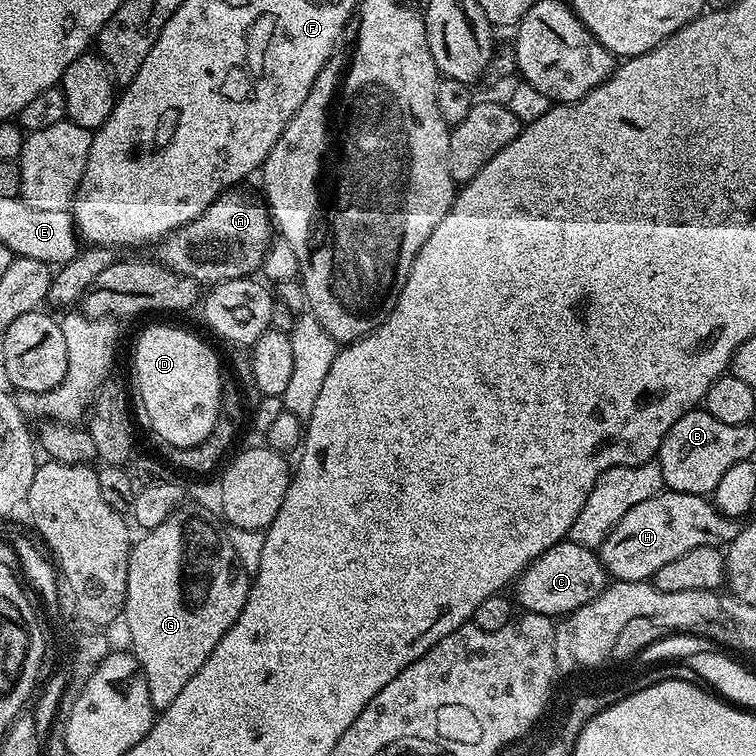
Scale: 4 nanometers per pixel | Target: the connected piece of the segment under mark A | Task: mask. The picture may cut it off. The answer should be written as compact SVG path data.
M240 191L221 192L217 200L210 202L210 206L206 206L206 210L198 214L198 218L168 233L159 241L160 249L157 250L155 259L179 276L190 278L200 286L220 284L224 280L243 280L259 273L264 267L268 246L274 239L274 225L267 203L259 195L251 196L248 192Z

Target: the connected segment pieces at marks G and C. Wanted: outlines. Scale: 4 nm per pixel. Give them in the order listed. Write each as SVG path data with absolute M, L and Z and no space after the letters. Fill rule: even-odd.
M181 503L180 507L174 510L174 514L170 514L170 518L166 518L166 522L162 522L162 526L147 529L141 535L144 537L141 540L139 537L133 543L132 550L128 554L126 598L124 599L122 620L128 623L128 636L132 639L130 651L139 662L140 669L144 671L146 686L150 690L150 702L153 709L156 710L163 710L166 706L170 706L170 702L174 702L174 698L178 698L178 694L182 694L182 686L186 686L186 682L190 682L190 678L194 678L194 674L198 674L198 670L202 670L202 662L206 662L206 658L210 658L214 646L218 646L218 642L222 642L226 630L230 630L230 626L234 626L238 614L242 614L242 606L246 602L250 587L249 573L245 572L244 567L238 562L238 558L234 554L234 546L230 542L225 525L218 519L217 513L213 509L212 513L210 509L203 508L200 504L188 503Z
M567 538L560 540L546 554L542 554L529 568L524 569L514 581L517 605L524 612L533 612L559 618L577 612L586 602L598 598L610 583L608 572L604 569L599 555L593 549L582 546Z

